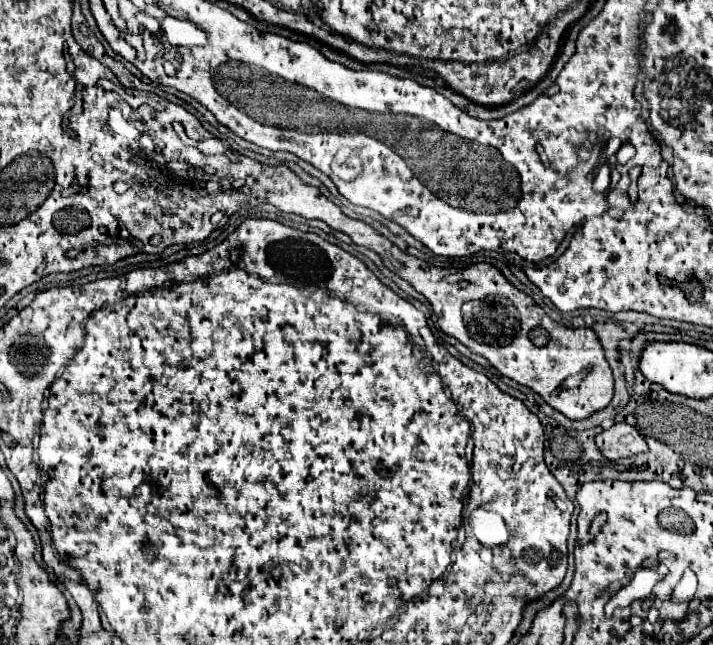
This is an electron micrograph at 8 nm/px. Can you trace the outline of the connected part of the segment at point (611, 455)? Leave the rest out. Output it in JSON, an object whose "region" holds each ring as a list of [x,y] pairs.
{"region":[[[614,423],[608,431],[598,433],[594,441],[600,453],[610,461],[618,461],[622,457],[642,453],[648,447],[644,437],[638,433],[638,429],[628,423]]]}

